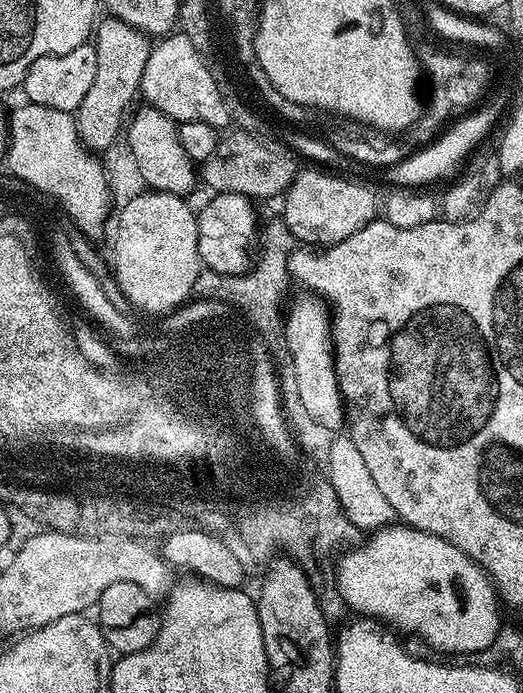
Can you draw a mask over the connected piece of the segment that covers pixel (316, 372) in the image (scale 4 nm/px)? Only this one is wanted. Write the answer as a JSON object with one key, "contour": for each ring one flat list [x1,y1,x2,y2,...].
{"contour":[[304,294,287,313,284,333,288,342,288,355,298,378,298,394,306,405,310,418,314,418,314,422,318,422,321,429,343,429,346,424,344,396,340,393,340,383,336,377,332,322,325,301,312,294]]}

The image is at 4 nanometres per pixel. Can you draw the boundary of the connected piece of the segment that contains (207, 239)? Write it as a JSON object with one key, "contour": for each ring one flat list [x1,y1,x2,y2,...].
{"contour":[[217,192,211,197,213,200,208,200,204,204,204,209,199,209,196,221,198,222,198,254,200,255,201,265,207,271,217,272,223,276,243,276,245,272,249,271,254,264,254,255,252,256,252,243,256,240,256,208,257,205,253,201,249,200,248,197,242,194,230,194,229,192]]}

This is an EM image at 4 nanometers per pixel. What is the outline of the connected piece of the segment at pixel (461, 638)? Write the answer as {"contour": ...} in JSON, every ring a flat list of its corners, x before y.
{"contour":[[403,522,377,528,366,540,349,547,345,551,348,553,334,564,337,588,348,610,356,611,357,617,371,618,397,633,417,636,434,651,449,652,452,658,464,658,467,652,484,652,487,648,489,651,495,645,496,636,502,631,502,601,488,573,462,554,458,546]]}

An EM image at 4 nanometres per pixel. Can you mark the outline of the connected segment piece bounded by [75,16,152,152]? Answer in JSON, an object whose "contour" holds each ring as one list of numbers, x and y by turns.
{"contour":[[106,16,97,23,94,43,98,54,97,73,94,74,93,85,83,98,75,118,80,139,85,147,94,152,104,152,114,140,119,139,124,126,124,112,133,98,139,95,141,78,146,62,149,61,152,42,137,28,130,27,116,17]]}

